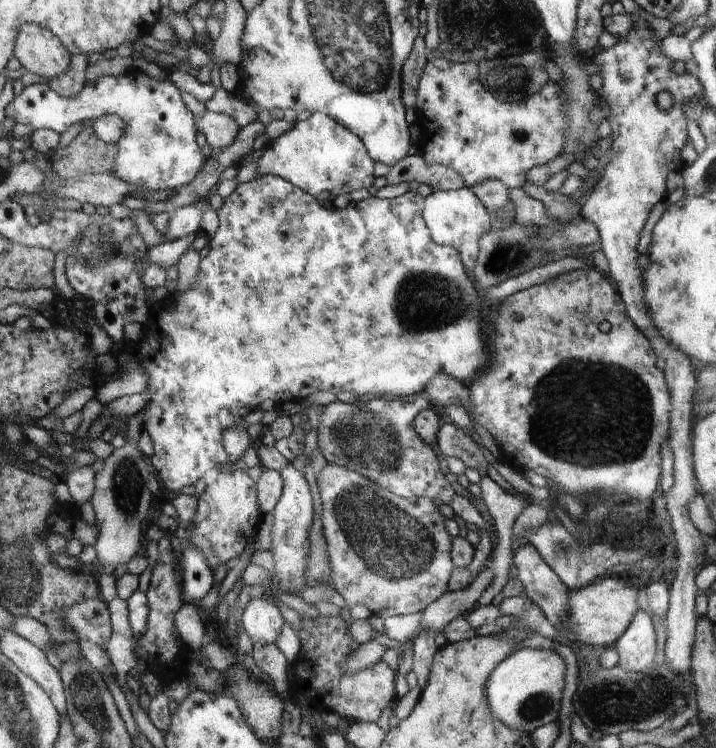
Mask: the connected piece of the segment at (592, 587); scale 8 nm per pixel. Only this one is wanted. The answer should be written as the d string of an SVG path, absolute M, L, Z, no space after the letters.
M616 576L601 577L580 590L570 592L570 628L582 644L590 644L592 647L618 643L638 612L636 590Z

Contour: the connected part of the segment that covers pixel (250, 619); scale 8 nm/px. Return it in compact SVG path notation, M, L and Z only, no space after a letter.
M252 595L241 614L242 626L252 642L275 644L284 624L279 609L280 605L269 602L262 596Z

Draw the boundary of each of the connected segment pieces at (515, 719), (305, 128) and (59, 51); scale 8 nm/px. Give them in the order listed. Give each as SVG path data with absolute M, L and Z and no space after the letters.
M524 648L504 659L487 682L488 701L498 720L516 732L534 732L556 721L566 678L566 663L555 650Z
M313 112L308 119L296 121L288 132L266 146L257 162L258 177L272 174L284 178L323 202L333 203L338 196L369 190L375 180L376 162L367 152L363 140L350 132L347 126L321 112Z
M24 23L18 34L15 56L28 72L39 74L50 82L70 70L73 54L67 44L52 32L52 29L44 28L38 23Z

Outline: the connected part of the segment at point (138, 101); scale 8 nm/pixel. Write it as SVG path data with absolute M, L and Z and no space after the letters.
M136 68L125 75L102 76L94 84L87 84L74 98L62 96L48 82L25 85L21 94L7 106L6 115L17 124L28 124L34 130L52 128L58 134L68 132L83 120L95 121L106 115L121 116L128 122L128 130L117 144L120 156L114 173L122 180L136 184L140 190L175 191L190 186L208 160L198 144L200 127L182 91L170 78L158 80Z

